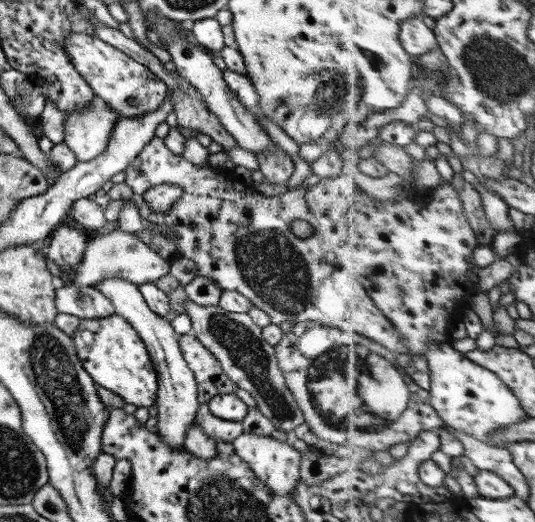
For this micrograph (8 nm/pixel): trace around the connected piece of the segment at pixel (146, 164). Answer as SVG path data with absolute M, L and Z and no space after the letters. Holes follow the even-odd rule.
M154 136L152 141L148 141L146 145L144 145L144 149L138 153L138 157L134 159L134 161L130 162L130 165L124 169L126 184L128 184L133 189L133 196L131 200L134 201L140 215L150 221L150 223L154 223L154 225L164 225L166 229L170 227L170 231L174 233L174 236L170 238L170 243L176 247L175 253L173 255L178 255L178 258L184 257L184 253L186 253L186 257L188 259L192 259L194 261L194 265L196 265L197 275L200 277L212 277L212 281L220 287L221 290L224 291L237 291L247 297L250 302L252 302L253 306L260 308L262 311L265 311L268 316L270 316L270 320L272 324L280 326L283 322L290 322L292 325L304 323L308 320L317 322L319 324L320 330L330 337L330 333L332 331L338 331L338 329L342 329L342 331L350 331L350 333L362 333L362 335L366 335L370 337L370 339L374 341L378 341L382 345L386 345L388 349L398 353L411 353L411 355L415 355L411 350L407 349L407 346L403 345L403 338L399 335L399 331L395 329L394 322L391 321L390 318L387 317L386 314L383 313L374 301L374 298L371 296L370 291L366 289L366 286L363 284L361 275L356 273L355 275L351 275L346 273L346 271L339 269L337 264L331 261L330 256L326 253L323 248L322 242L320 239L316 239L320 234L319 229L316 227L316 216L312 213L312 205L308 205L308 195L304 195L306 193L306 189L302 189L301 187L294 188L293 190L289 190L283 194L275 195L272 197L264 197L258 193L252 193L250 191L250 187L246 187L245 183L237 179L233 175L224 175L219 173L214 167L210 165L210 162L206 160L206 162L202 164L196 165L195 162L188 161L183 154L175 154L172 153L166 147L162 138L158 138ZM160 184L176 184L178 187L182 188L182 197L178 197L178 201L172 205L172 209L170 209L169 213L156 213L156 211L152 212L150 209L150 203L148 201L144 201L143 191L150 189L156 185ZM294 219L304 219L304 221L309 222L312 227L314 227L314 234L310 237L298 238L292 231L290 230L290 223Z

